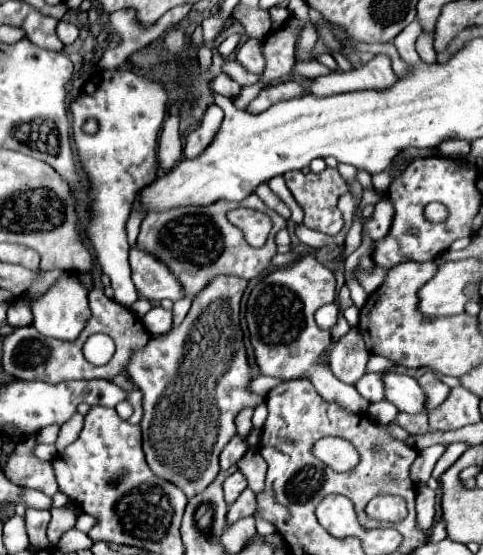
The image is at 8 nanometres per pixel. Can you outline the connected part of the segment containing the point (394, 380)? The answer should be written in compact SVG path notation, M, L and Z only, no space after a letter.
M385 373L383 383L385 383L385 399L391 401L399 411L409 415L431 413L431 409L427 409L427 399L417 379L401 373Z

